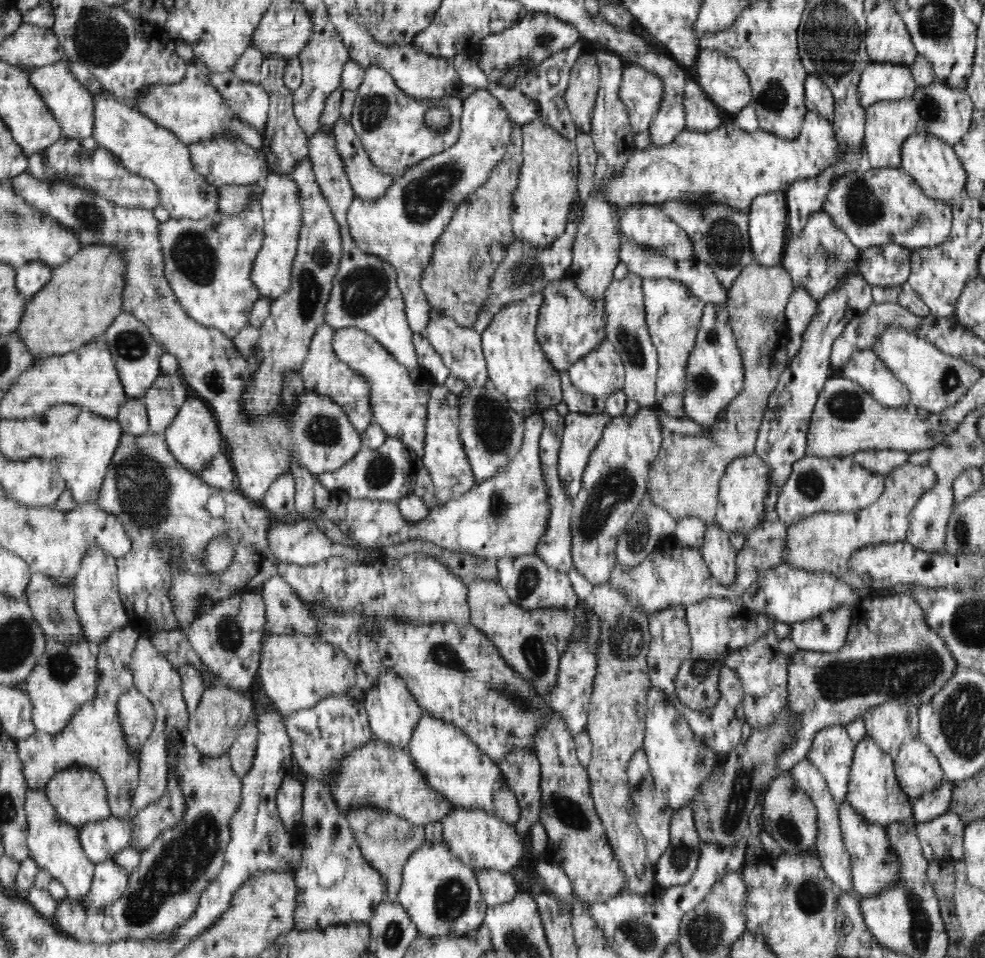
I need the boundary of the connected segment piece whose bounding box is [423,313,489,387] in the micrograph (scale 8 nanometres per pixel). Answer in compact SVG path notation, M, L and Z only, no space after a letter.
M433 313L424 333L433 350L439 355L450 374L462 380L466 387L483 387L489 382L486 358L481 347L481 335L471 327L460 326L451 318Z

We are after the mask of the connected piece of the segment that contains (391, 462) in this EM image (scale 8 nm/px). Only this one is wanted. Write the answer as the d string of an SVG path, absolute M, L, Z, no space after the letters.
M386 437L385 441L376 449L363 448L356 453L356 456L349 460L333 473L314 475L320 479L320 483L329 491L343 490L353 492L358 499L372 501L386 501L398 504L401 498L412 494L415 485L417 470L422 467L418 457L412 449L400 439Z

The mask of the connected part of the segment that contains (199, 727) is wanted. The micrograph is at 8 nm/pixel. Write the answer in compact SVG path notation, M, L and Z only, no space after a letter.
M223 685L210 686L203 692L194 716L189 718L185 739L205 756L225 755L236 741L238 730L255 719L256 715L257 711L252 701L241 691L235 691Z

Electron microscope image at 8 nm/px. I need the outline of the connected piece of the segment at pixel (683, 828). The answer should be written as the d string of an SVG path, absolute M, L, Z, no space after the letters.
M691 805L675 810L669 831L670 846L654 865L656 883L663 888L686 884L692 878L702 846Z

